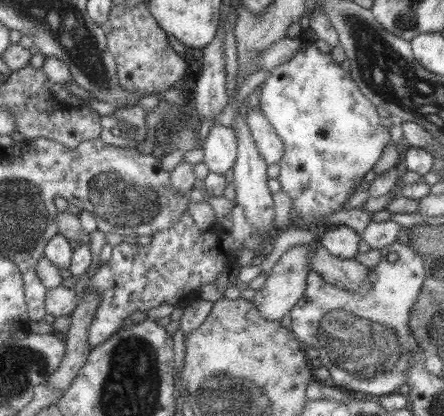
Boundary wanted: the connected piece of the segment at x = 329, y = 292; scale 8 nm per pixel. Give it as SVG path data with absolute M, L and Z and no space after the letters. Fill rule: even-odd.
M392 242L385 248L379 249L379 254L380 259L368 272L367 281L360 284L354 292L342 290L336 285L325 282L316 271L310 270L302 297L288 312L291 317L291 325L288 328L302 343L303 348L316 349L316 353L319 353L320 365L325 366L330 373L332 386L367 398L393 394L407 381L405 374L409 365L413 365L408 361L412 361L412 355L420 346L409 331L408 311L412 309L426 275L422 256L406 244ZM389 251L397 254L394 262L388 262Z

